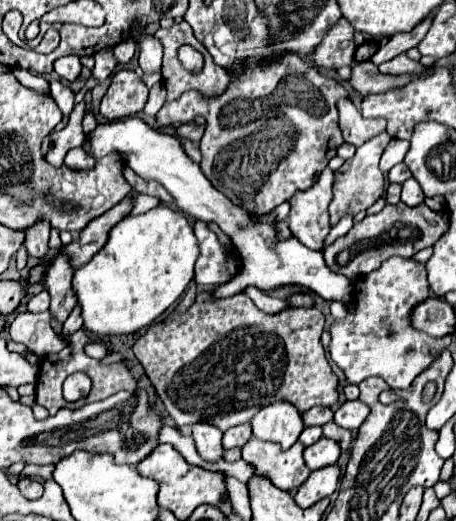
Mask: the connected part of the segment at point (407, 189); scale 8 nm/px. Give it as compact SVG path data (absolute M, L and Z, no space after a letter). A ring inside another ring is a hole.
M410 178L410 180L406 180L402 184L402 202L408 204L408 206L418 206L418 204L424 202L422 188L420 188L420 184L414 178Z

